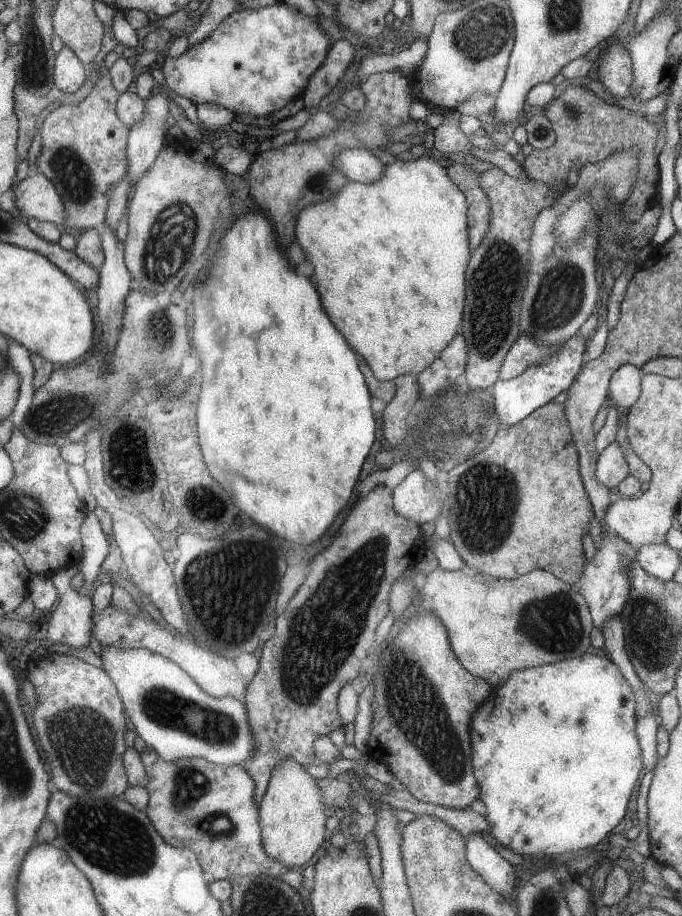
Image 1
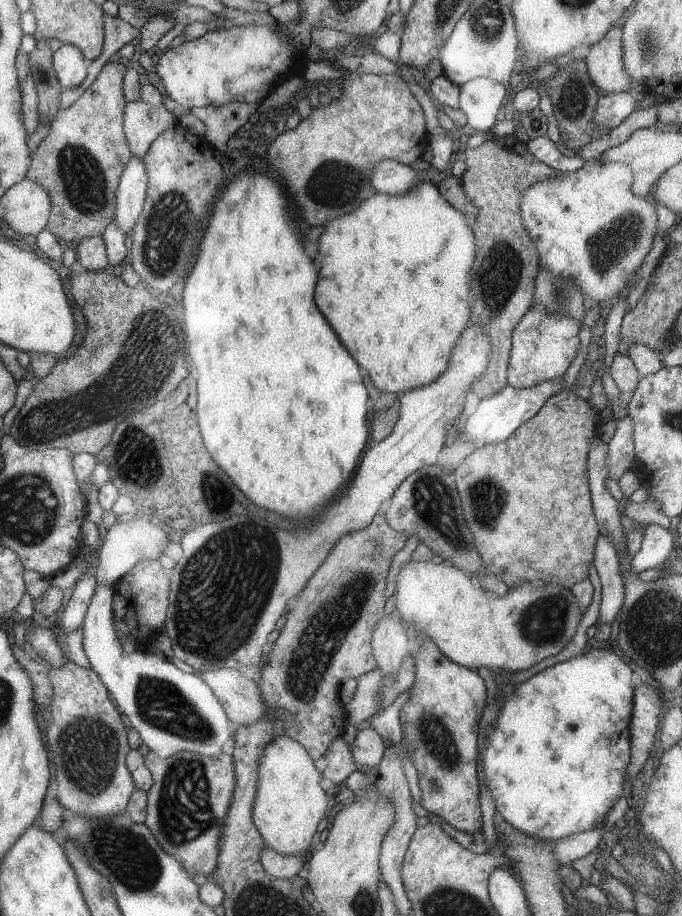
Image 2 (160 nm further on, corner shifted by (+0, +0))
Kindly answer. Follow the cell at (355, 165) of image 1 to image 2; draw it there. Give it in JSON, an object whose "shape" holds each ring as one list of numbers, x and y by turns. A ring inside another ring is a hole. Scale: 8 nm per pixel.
{"shape":[[386,159,372,169,371,178,377,192,399,196,411,190,423,178,423,173,407,164]]}

